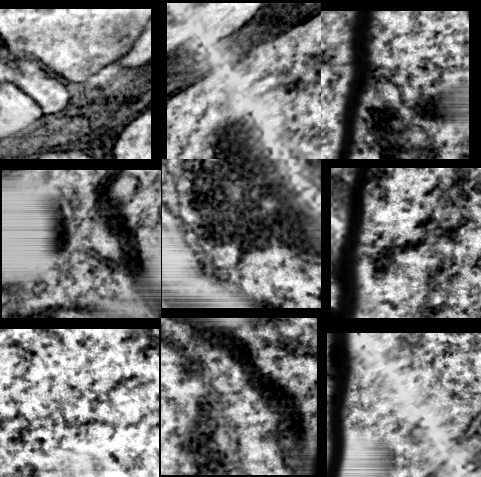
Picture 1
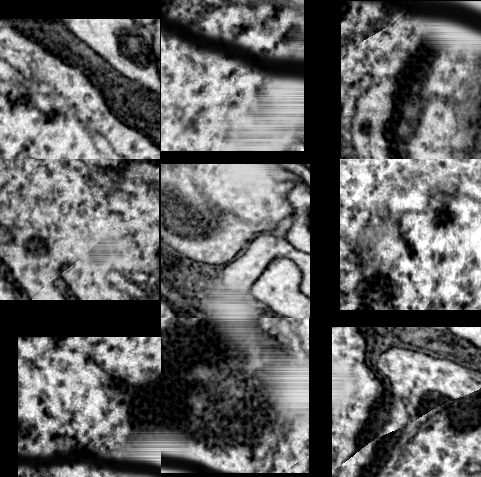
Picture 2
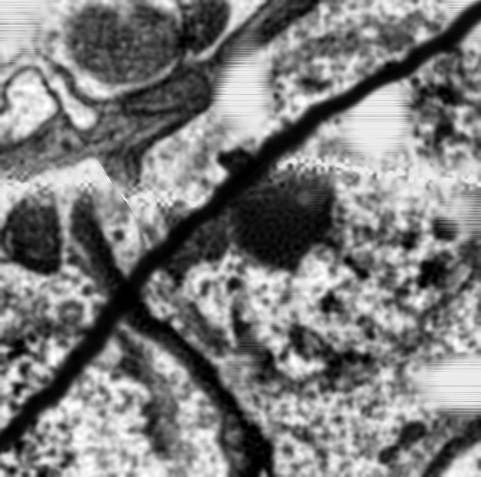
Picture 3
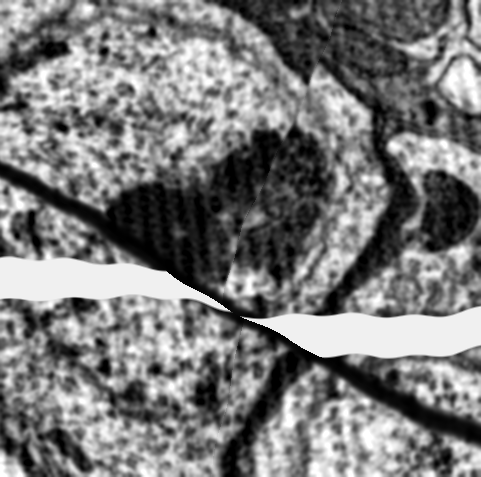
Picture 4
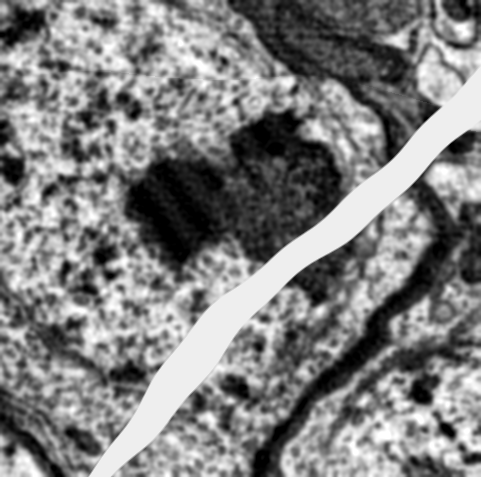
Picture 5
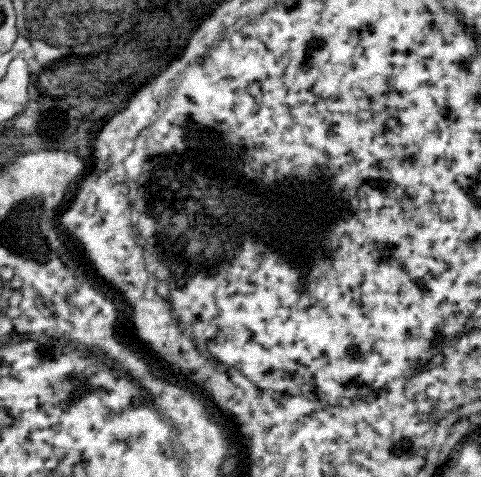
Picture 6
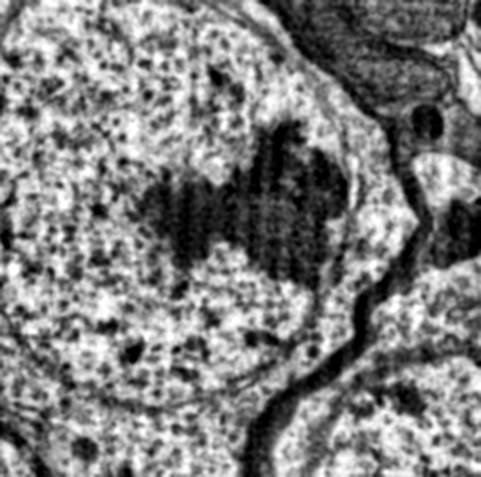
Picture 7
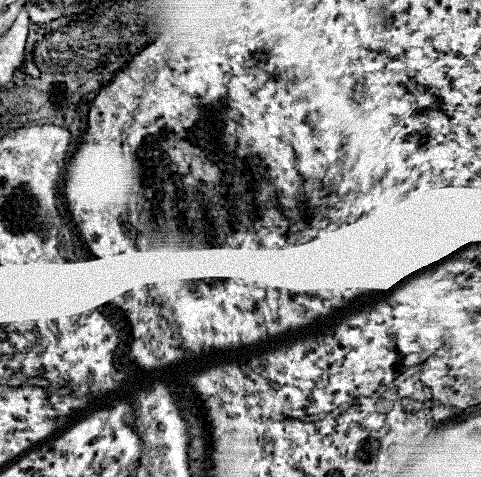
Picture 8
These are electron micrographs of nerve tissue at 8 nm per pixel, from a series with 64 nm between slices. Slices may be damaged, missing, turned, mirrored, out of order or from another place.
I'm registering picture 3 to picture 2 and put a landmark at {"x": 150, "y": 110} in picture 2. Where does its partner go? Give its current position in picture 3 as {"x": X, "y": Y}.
{"x": 182, "y": 96}

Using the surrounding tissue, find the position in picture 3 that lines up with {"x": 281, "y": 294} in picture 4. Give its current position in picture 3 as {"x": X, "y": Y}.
{"x": 170, "y": 297}

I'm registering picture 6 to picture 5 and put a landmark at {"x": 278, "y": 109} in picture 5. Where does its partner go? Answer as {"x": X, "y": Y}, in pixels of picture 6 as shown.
{"x": 206, "y": 121}

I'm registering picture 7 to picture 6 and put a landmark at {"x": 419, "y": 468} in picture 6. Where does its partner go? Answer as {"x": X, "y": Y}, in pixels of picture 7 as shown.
{"x": 61, "y": 468}

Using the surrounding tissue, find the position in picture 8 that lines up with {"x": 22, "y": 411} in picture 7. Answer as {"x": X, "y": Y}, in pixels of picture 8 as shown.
{"x": 434, "y": 404}

